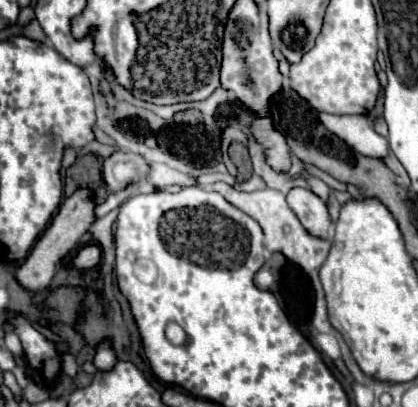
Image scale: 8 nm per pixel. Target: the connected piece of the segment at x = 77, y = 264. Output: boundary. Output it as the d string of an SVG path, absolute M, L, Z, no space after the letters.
M88 243L88 245L80 247L76 251L76 255L72 255L70 265L78 271L90 271L100 265L100 259L102 259L102 249L96 243Z

